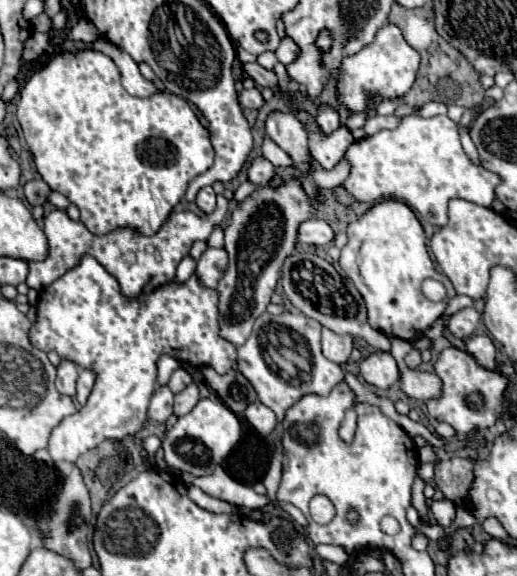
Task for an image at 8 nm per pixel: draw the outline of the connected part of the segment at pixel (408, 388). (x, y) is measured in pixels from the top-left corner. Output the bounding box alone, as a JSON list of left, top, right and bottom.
[392,350,440,400]

